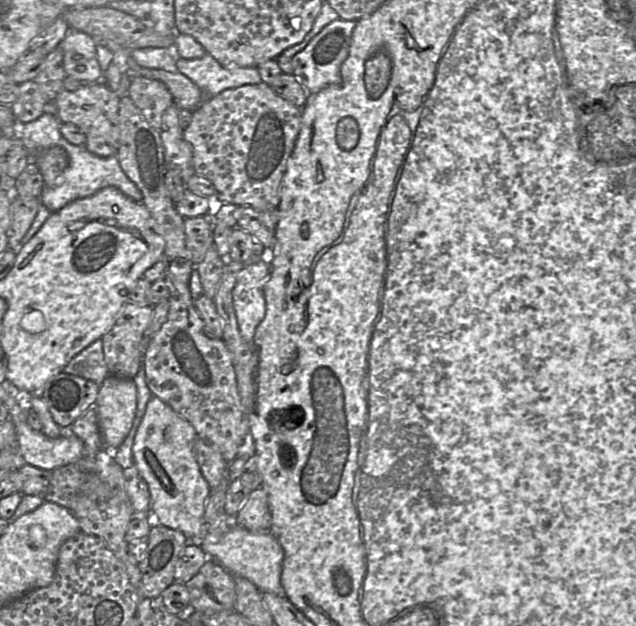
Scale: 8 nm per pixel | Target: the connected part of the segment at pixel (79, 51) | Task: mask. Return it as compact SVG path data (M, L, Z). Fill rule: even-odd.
M70 31L57 46L63 52L65 73L81 82L104 84L94 39L80 31Z

